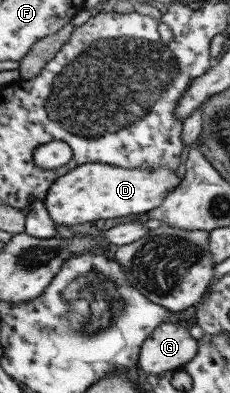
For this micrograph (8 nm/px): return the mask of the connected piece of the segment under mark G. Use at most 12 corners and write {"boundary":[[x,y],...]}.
{"boundary":[[161,323],[143,342],[149,375],[181,370],[197,340],[181,323]]}

